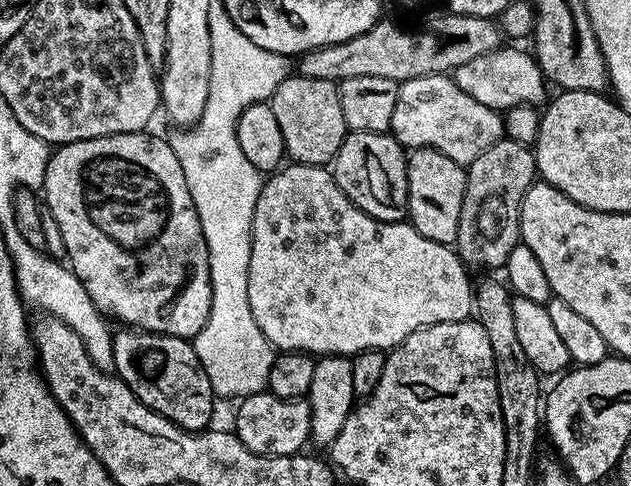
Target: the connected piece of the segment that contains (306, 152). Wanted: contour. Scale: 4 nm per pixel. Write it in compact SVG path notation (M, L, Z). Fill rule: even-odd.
M293 73L286 81L282 81L282 85L278 85L278 89L272 94L270 102L274 109L274 117L282 129L282 141L287 158L292 163L309 163L315 167L331 164L342 145L342 141L349 133L346 117L342 117L339 86L318 77L306 77L299 73Z

